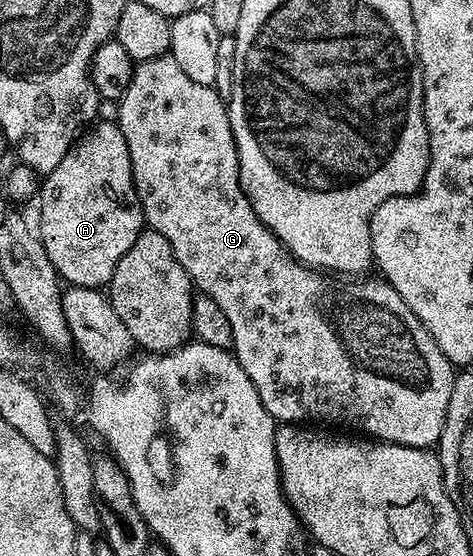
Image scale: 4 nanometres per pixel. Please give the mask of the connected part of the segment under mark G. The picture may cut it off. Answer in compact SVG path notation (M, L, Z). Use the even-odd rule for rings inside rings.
M170 56L154 58L138 63L129 80L129 88L125 88L123 97L118 99L119 115L117 121L121 128L121 136L125 136L125 144L129 148L129 160L131 161L131 175L137 196L141 200L143 217L146 225L152 230L161 232L165 240L169 240L169 248L173 248L173 256L185 268L185 272L191 277L191 285L200 294L207 294L217 305L225 317L229 319L229 328L233 328L233 340L235 345L233 353L235 359L245 368L245 376L253 380L253 388L257 388L257 396L261 396L261 404L273 416L279 424L327 424L332 422L332 427L347 428L352 426L352 431L362 432L372 439L380 442L392 442L398 446L412 446L426 450L434 447L439 441L441 432L445 428L445 416L449 412L449 396L453 396L453 384L456 371L451 362L437 348L433 336L413 316L409 304L397 296L397 292L388 284L382 276L364 277L355 280L352 286L338 286L330 277L324 276L314 268L308 268L302 262L297 261L292 254L277 240L277 236L257 216L245 196L245 192L239 186L239 157L233 140L233 128L229 124L227 115L227 103L224 95L215 86L202 86L194 80L189 80L185 72Z

